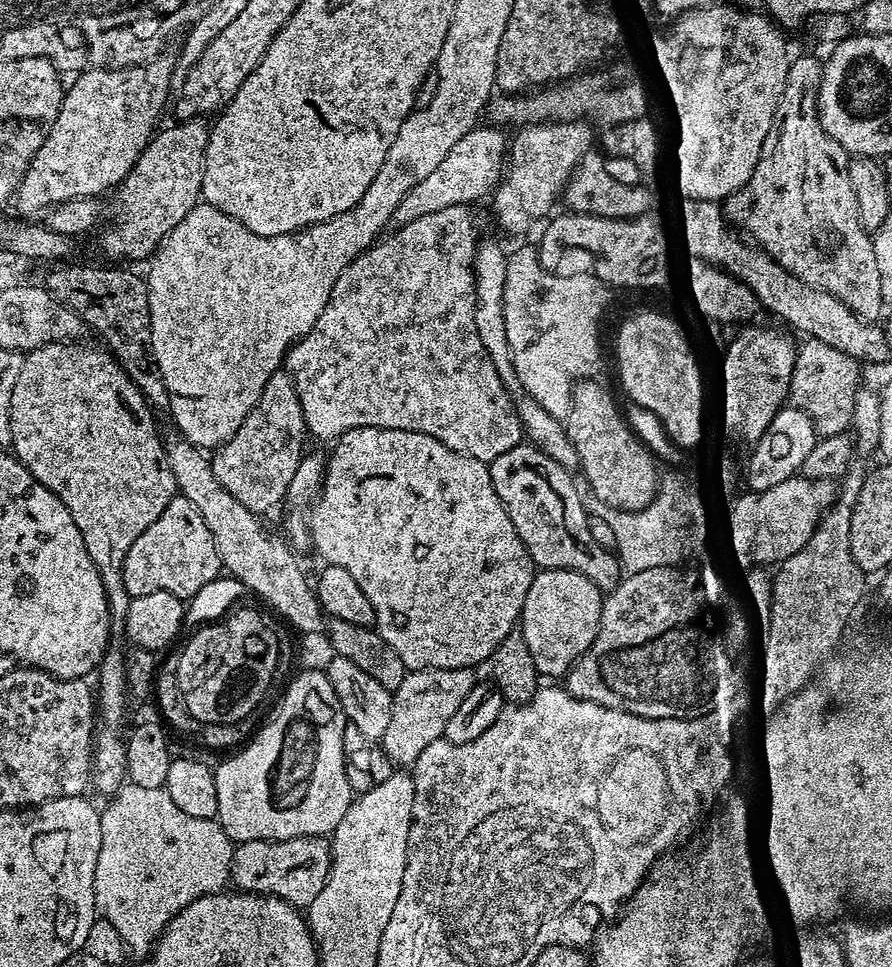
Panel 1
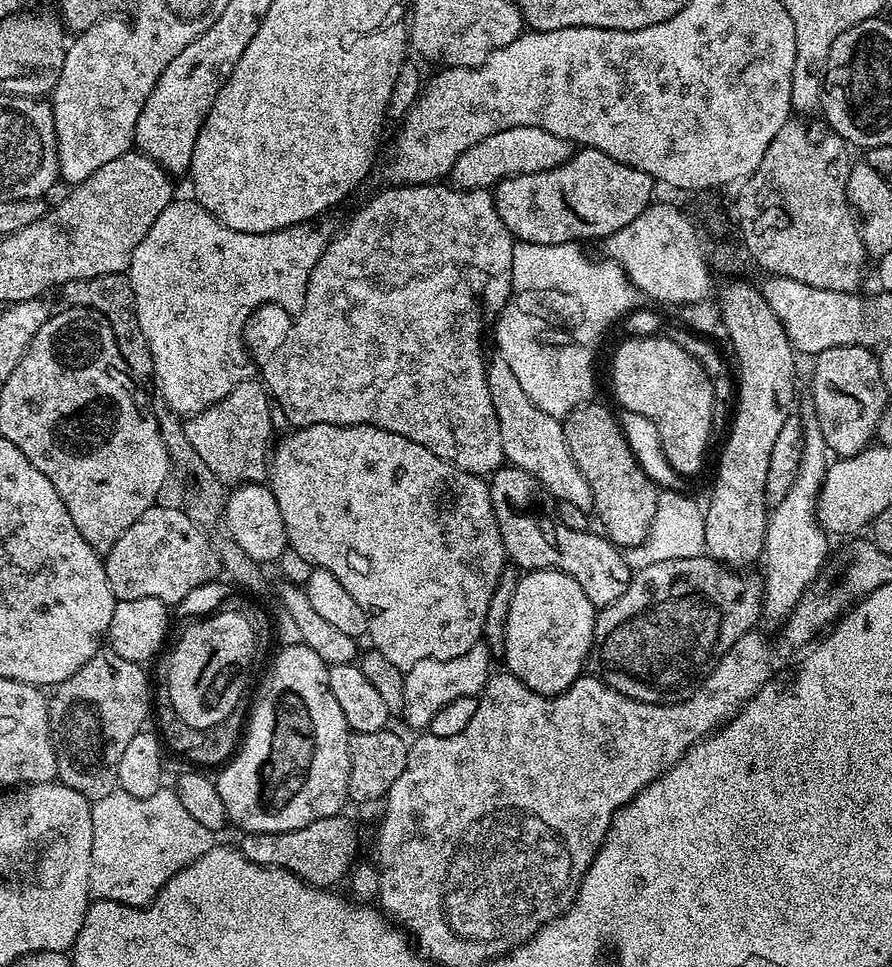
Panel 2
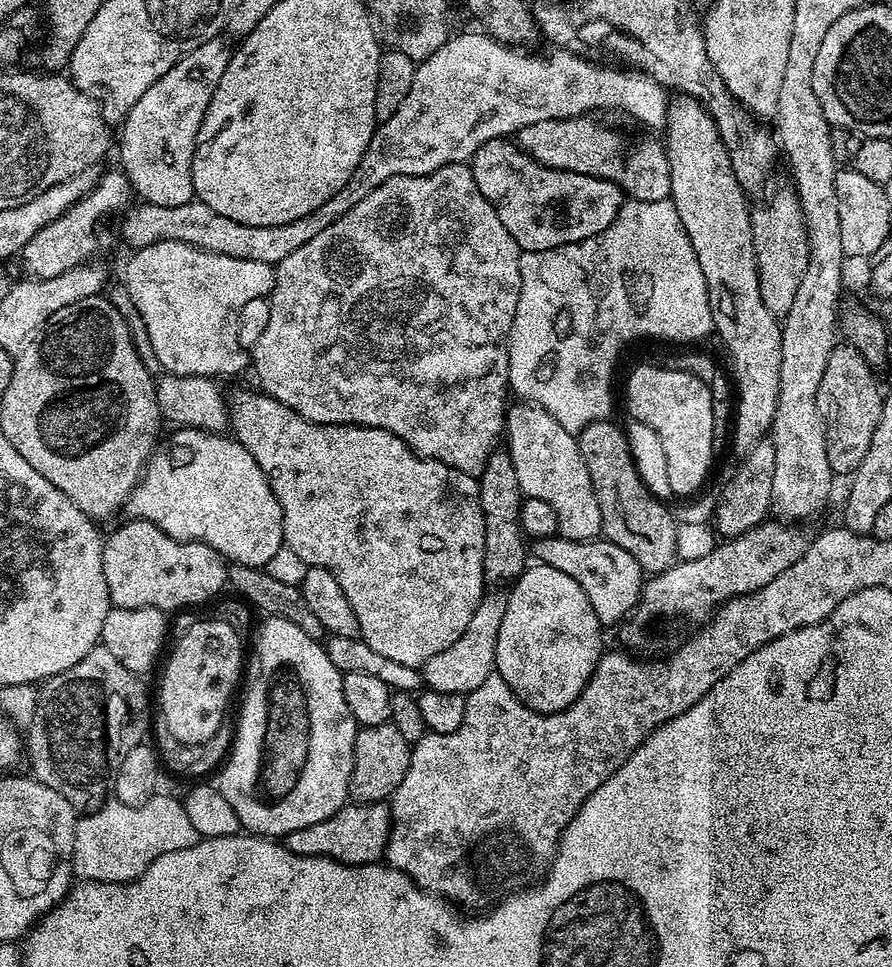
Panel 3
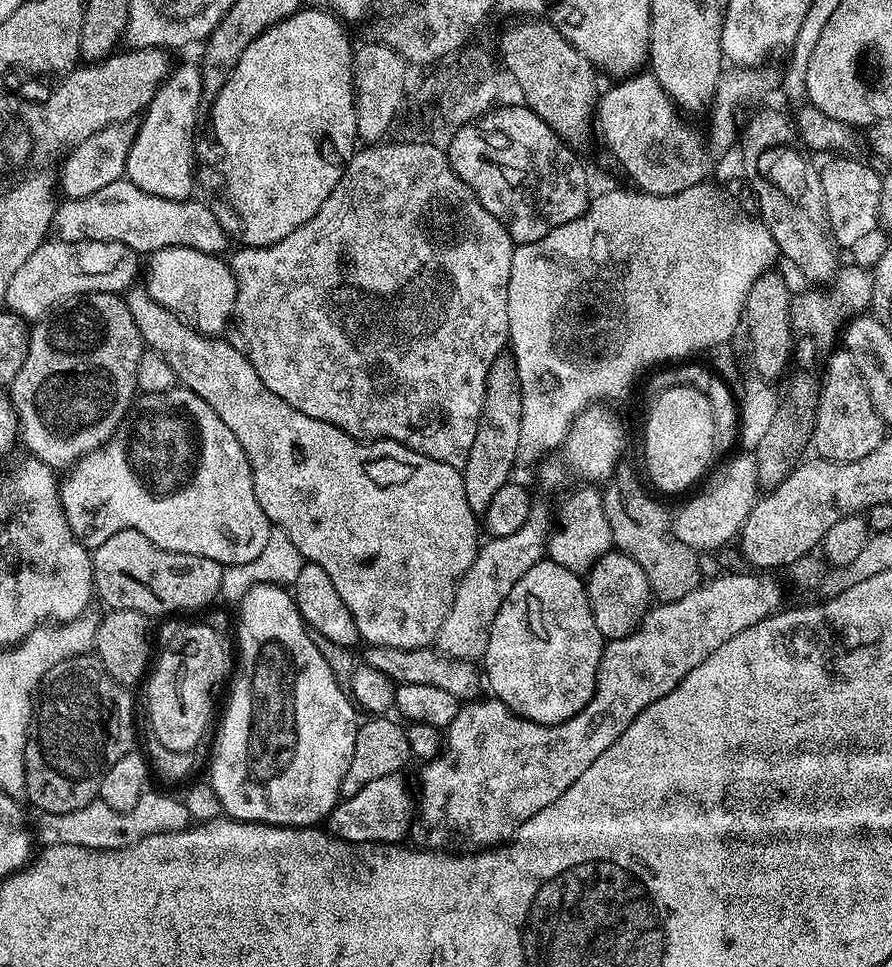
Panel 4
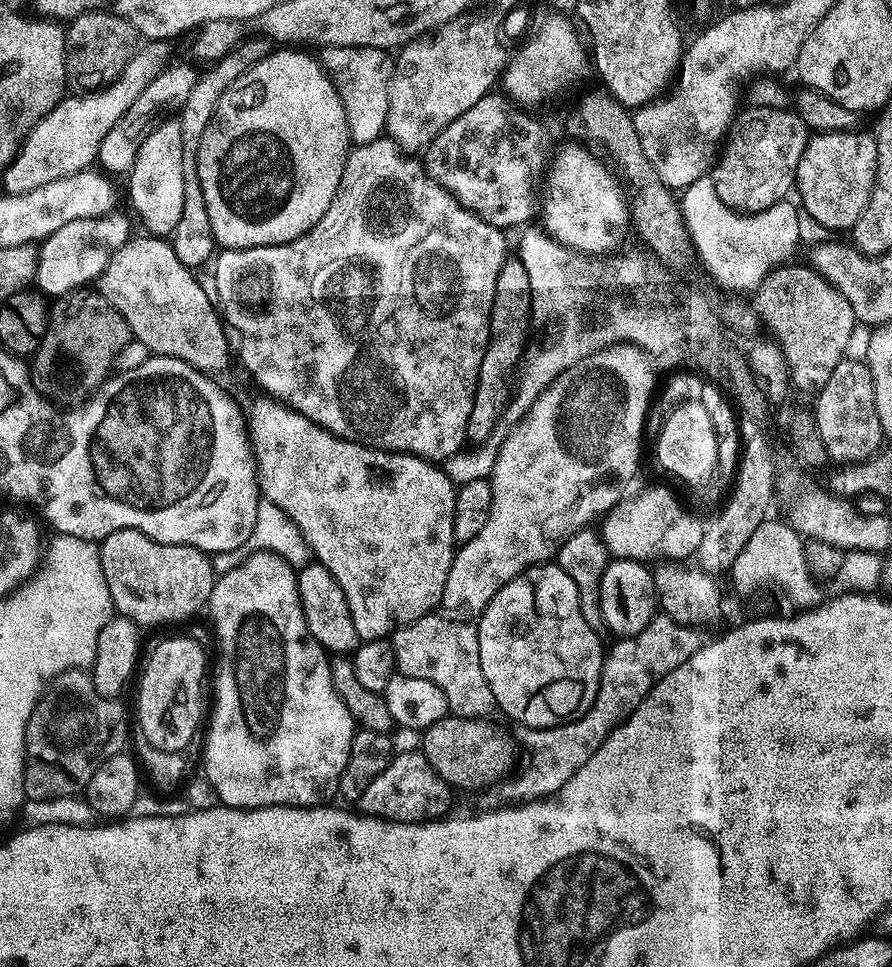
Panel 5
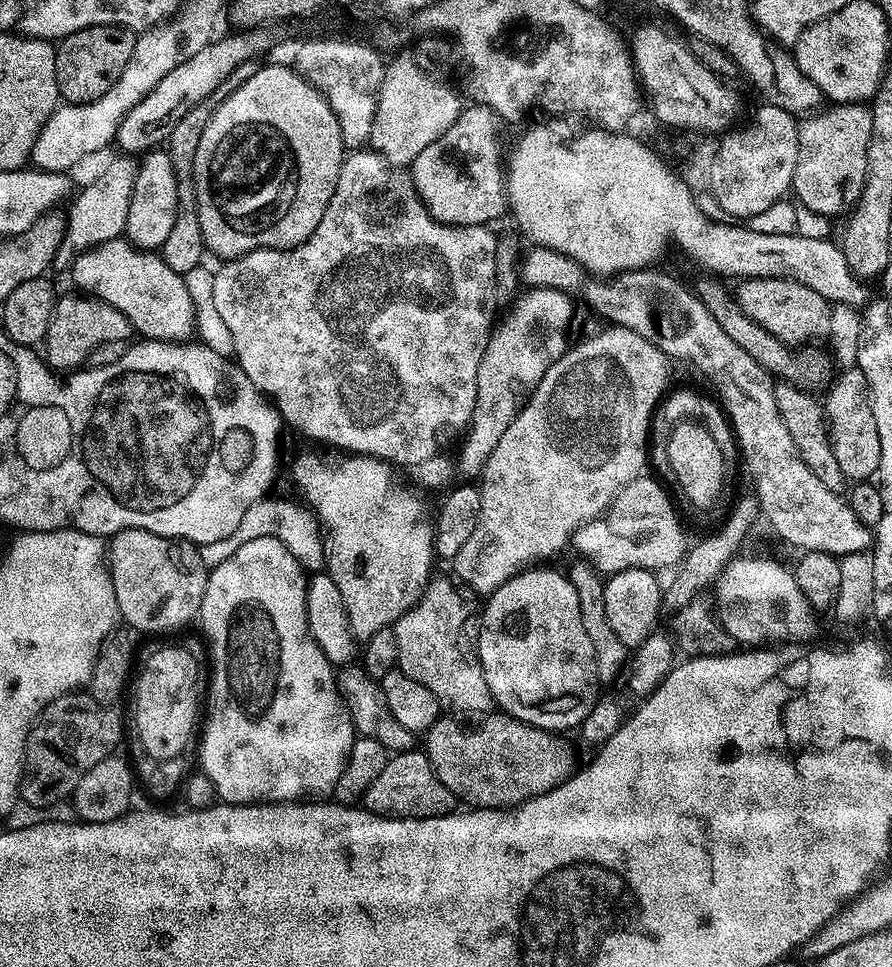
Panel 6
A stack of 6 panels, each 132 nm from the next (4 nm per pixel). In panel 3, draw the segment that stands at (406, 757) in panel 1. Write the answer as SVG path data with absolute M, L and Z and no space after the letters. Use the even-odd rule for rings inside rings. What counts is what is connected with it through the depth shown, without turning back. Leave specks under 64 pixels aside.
M489 591L480 601L478 610L474 610L470 624L458 640L423 664L422 680L431 691L467 694L482 686L482 682L486 682L486 678L493 675L498 626L502 626L502 614L506 614L507 601L507 595L503 591Z

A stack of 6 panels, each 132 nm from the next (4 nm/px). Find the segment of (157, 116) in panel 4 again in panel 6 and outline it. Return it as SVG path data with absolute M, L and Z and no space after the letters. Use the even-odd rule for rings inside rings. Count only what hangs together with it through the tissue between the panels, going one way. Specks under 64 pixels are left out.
M149 150L139 161L139 172L134 182L133 196L130 198L129 213L123 235L129 244L141 250L163 249L166 237L174 226L178 210L178 186L176 175L167 151Z

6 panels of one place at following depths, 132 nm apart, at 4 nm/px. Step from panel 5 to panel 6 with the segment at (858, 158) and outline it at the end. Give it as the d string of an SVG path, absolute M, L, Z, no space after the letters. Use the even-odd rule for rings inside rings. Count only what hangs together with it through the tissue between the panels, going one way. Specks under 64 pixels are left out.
M833 103L828 107L832 108L805 115L799 121L797 164L791 184L791 191L796 192L795 199L820 216L836 216L860 197L866 176L866 150L872 133L872 114L863 103Z

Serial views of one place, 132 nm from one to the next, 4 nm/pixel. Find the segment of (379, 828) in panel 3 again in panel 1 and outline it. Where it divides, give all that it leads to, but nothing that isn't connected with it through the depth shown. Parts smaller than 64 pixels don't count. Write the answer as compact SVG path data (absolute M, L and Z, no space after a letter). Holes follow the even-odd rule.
M318 836L236 844L232 850L230 880L239 891L255 892L258 896L277 896L293 908L304 910L310 902L314 902L318 890L322 890L331 857L329 841Z

